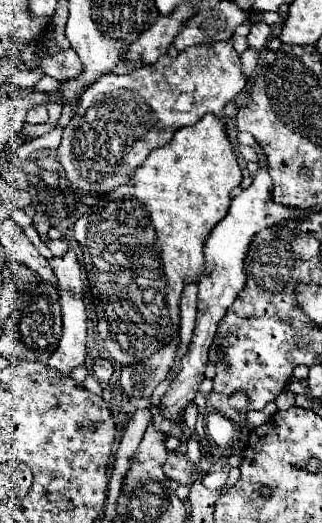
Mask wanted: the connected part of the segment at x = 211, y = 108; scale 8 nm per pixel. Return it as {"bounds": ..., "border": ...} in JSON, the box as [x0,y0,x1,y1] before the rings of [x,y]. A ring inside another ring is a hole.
{"bounds":[56,41,246,201],"border":[[[232,41],[196,45],[182,51],[176,59],[164,55],[154,65],[144,65],[132,73],[108,73],[100,77],[100,81],[92,83],[80,97],[78,111],[64,129],[62,143],[56,149],[56,159],[64,167],[68,181],[64,195],[72,197],[74,201],[82,201],[84,197],[108,195],[112,189],[128,183],[132,173],[150,155],[152,149],[168,143],[180,127],[200,121],[206,113],[222,117],[224,107],[244,89],[244,85],[246,79],[240,71],[240,55],[234,51]]]}

